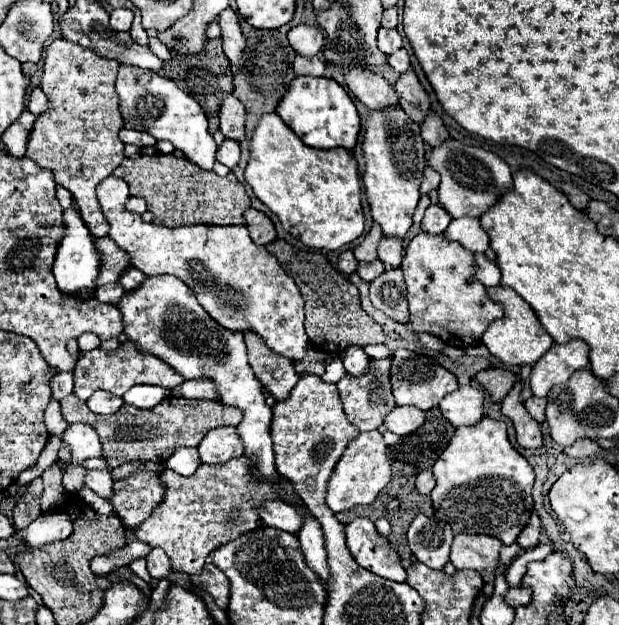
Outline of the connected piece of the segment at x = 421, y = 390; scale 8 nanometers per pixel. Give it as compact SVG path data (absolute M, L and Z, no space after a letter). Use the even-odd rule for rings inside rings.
M395 350L393 352L393 366L391 366L391 386L397 406L417 406L419 410L429 410L439 404L439 400L457 390L457 378L445 370L437 360L429 356L421 356L413 350Z

